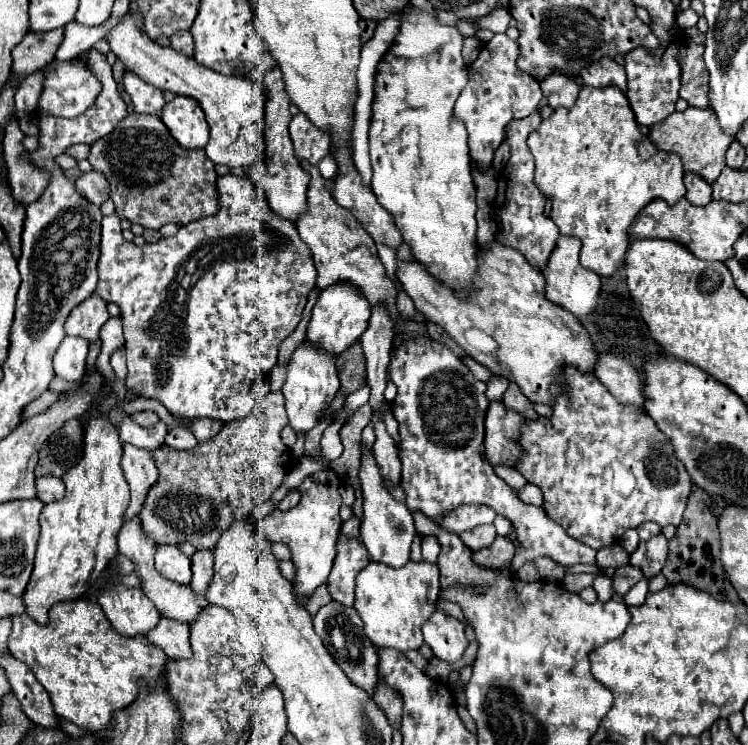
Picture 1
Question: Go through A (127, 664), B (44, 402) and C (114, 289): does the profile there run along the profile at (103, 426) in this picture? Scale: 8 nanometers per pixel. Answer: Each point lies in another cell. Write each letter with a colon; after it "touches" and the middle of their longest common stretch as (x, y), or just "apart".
A: touches (49, 610)
B: apart
C: apart

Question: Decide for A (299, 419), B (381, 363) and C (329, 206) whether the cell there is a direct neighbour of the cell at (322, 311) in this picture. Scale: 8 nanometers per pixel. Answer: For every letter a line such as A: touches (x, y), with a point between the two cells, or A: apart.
A: touches (319, 348)
B: touches (367, 325)
C: touches (355, 287)

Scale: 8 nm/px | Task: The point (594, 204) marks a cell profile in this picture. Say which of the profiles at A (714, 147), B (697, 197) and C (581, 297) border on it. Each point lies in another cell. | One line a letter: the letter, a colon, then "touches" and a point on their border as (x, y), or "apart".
A: touches (668, 151)
B: touches (684, 184)
C: touches (579, 254)

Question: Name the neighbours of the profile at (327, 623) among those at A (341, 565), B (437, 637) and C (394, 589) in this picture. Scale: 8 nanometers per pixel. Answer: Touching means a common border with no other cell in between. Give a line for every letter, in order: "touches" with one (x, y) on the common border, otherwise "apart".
A: touches (342, 603)
B: apart
C: touches (363, 628)

